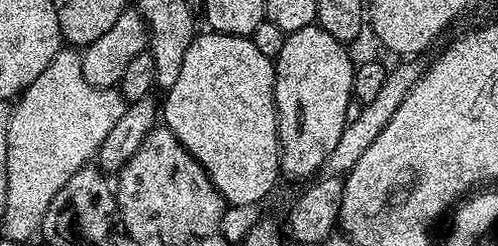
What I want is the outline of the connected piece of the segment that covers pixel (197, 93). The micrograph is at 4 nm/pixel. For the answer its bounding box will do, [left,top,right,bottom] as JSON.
[162,31,281,205]

